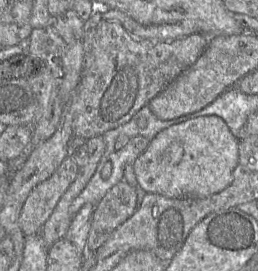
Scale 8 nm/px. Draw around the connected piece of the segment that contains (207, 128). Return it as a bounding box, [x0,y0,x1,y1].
[132,115,238,198]

